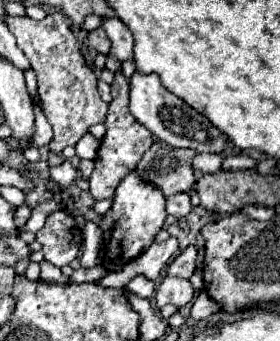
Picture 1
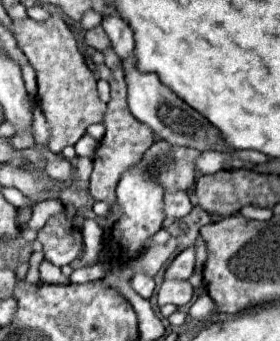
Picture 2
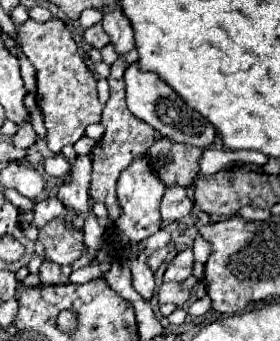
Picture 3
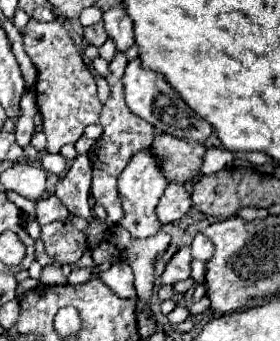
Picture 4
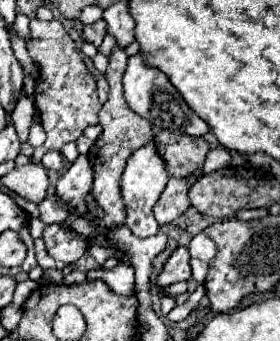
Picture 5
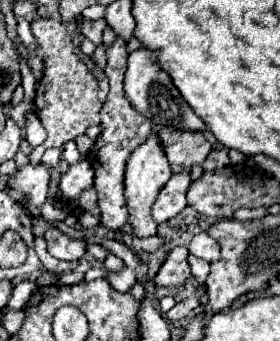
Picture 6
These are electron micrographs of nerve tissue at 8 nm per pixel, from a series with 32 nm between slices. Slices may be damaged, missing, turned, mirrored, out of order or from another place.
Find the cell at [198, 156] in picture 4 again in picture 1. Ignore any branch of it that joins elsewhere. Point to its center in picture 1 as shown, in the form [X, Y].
[172, 170]

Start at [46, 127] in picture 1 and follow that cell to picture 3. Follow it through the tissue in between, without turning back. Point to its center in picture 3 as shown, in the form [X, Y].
[38, 124]

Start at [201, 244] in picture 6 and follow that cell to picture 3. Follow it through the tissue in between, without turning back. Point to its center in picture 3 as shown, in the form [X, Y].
[201, 249]

